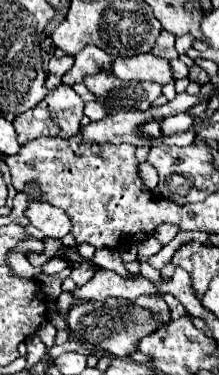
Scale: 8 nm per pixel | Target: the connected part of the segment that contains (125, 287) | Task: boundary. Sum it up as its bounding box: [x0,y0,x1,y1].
[72,270,158,302]

